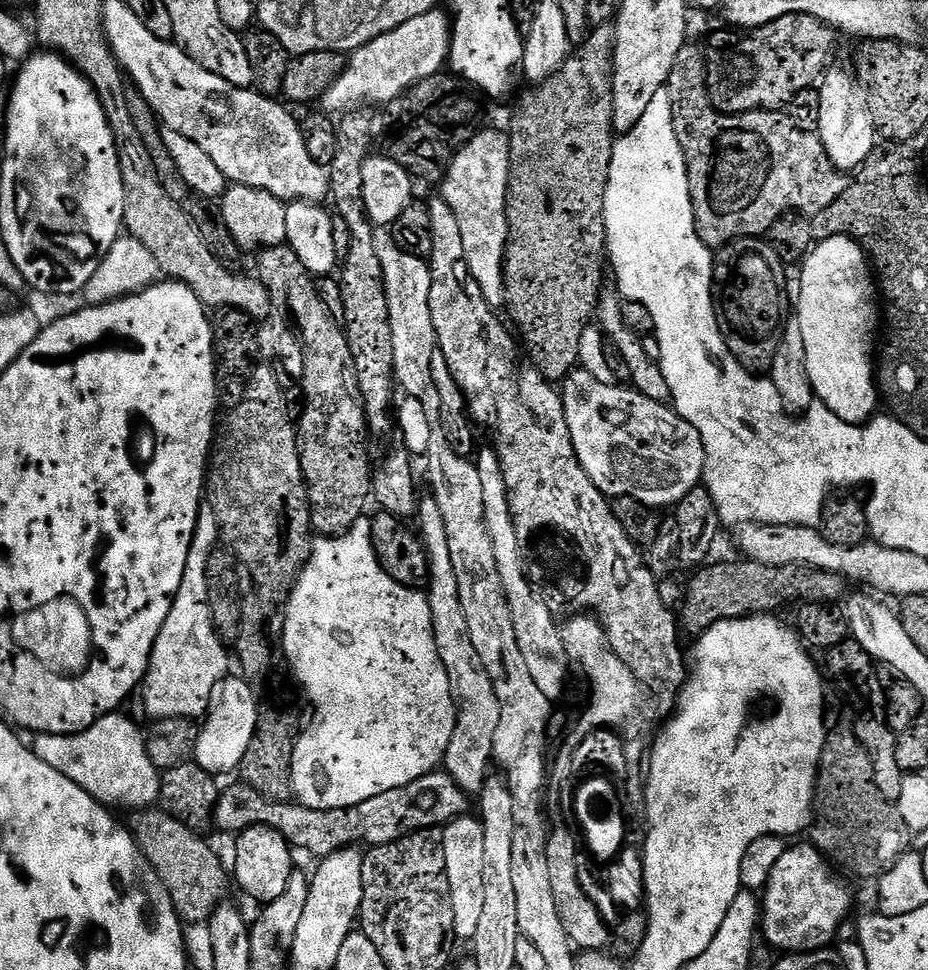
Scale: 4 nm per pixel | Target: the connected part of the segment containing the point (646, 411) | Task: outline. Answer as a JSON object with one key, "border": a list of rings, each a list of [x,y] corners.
{"border":[[[581,366],[573,370],[569,376],[564,377],[562,395],[564,397],[564,409],[566,410],[566,426],[570,426],[570,438],[574,442],[574,454],[578,458],[582,470],[586,470],[590,482],[594,482],[594,486],[598,486],[598,490],[604,493],[605,496],[609,498],[629,496],[638,503],[647,505],[652,510],[661,510],[660,508],[666,507],[667,504],[669,506],[677,505],[680,500],[686,498],[686,494],[690,494],[695,488],[701,487],[704,479],[704,447],[702,446],[702,438],[698,434],[698,430],[694,430],[694,426],[690,426],[690,422],[686,422],[668,404],[654,402],[631,386],[621,386],[619,383],[602,385],[597,378],[592,377]]]}

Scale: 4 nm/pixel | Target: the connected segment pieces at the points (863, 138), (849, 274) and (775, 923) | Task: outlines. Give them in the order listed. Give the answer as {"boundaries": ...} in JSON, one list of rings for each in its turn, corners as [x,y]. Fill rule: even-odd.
{"boundaries":[[[[835,66],[829,67],[819,85],[822,118],[818,135],[830,162],[845,174],[859,169],[878,143],[878,133],[876,125],[872,122],[871,111],[861,89],[854,83],[853,73],[848,72],[843,72]],[[852,80],[854,85],[852,85]]],[[[832,236],[813,247],[804,257],[800,270],[798,323],[802,339],[806,341],[806,370],[810,373],[815,399],[838,414],[842,422],[866,424],[878,412],[878,380],[874,375],[874,345],[878,340],[878,288],[874,283],[870,261],[864,249],[851,236]]],[[[811,843],[785,847],[768,887],[762,892],[762,936],[784,954],[828,948],[852,908],[848,888],[835,876],[833,865]]]]}

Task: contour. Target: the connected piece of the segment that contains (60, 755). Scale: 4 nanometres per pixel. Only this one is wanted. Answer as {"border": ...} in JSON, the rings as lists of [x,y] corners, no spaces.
{"border":[[[117,710],[100,716],[86,730],[71,732],[69,736],[45,732],[37,735],[30,747],[46,766],[54,766],[58,774],[82,786],[99,804],[113,809],[151,808],[160,800],[161,773],[150,758],[145,733],[140,733],[139,726],[122,713]]]}

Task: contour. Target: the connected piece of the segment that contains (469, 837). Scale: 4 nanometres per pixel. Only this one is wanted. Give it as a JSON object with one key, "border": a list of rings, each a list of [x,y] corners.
{"border":[[[465,814],[443,829],[444,857],[446,874],[450,882],[450,902],[454,910],[455,939],[470,942],[476,937],[478,921],[482,915],[483,887],[482,869],[484,869],[484,844],[482,826],[475,815]]]}

